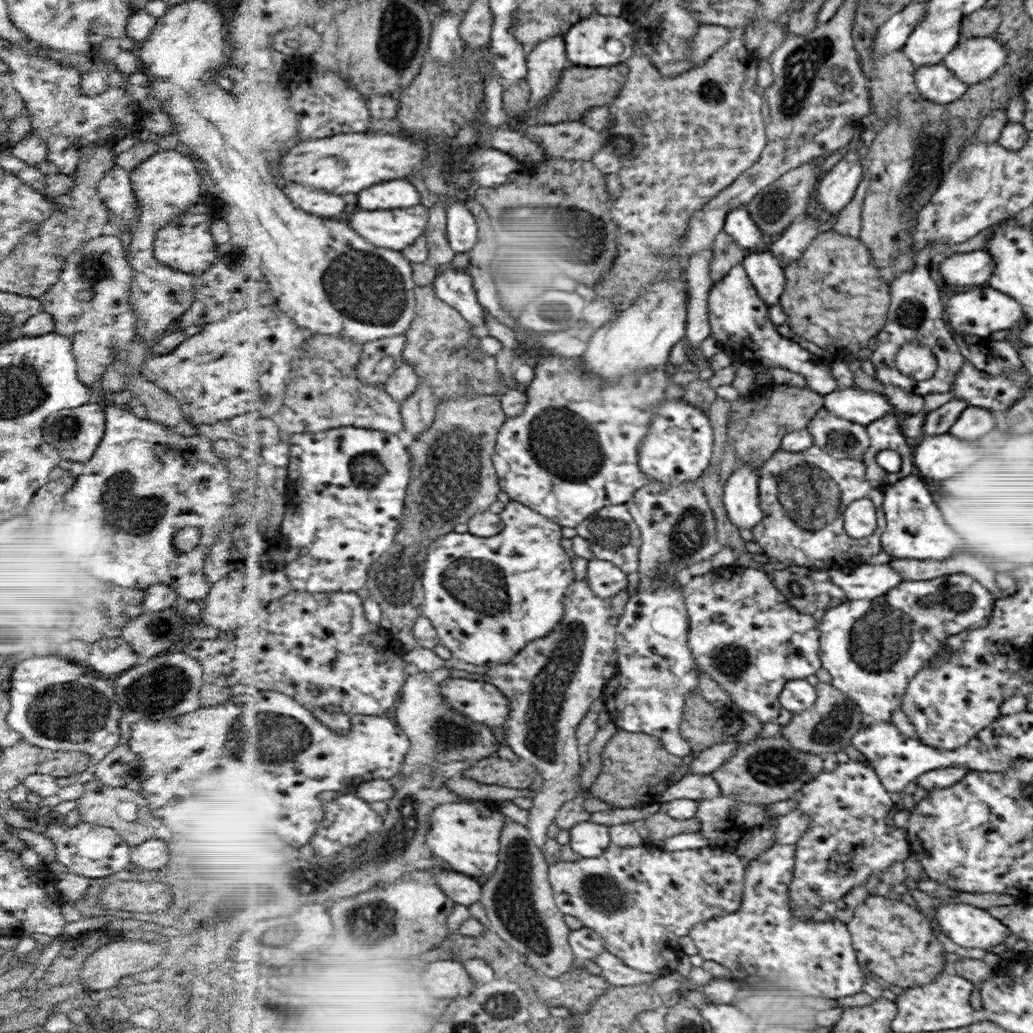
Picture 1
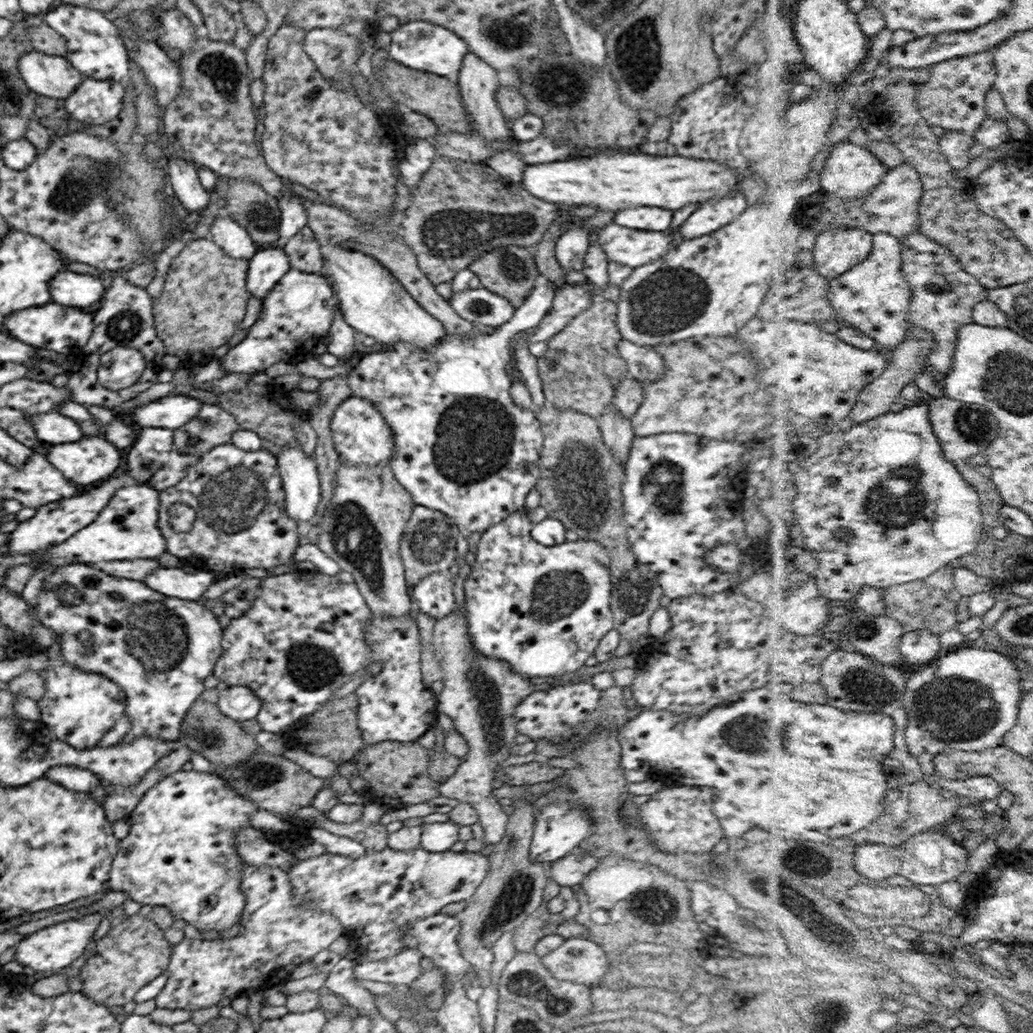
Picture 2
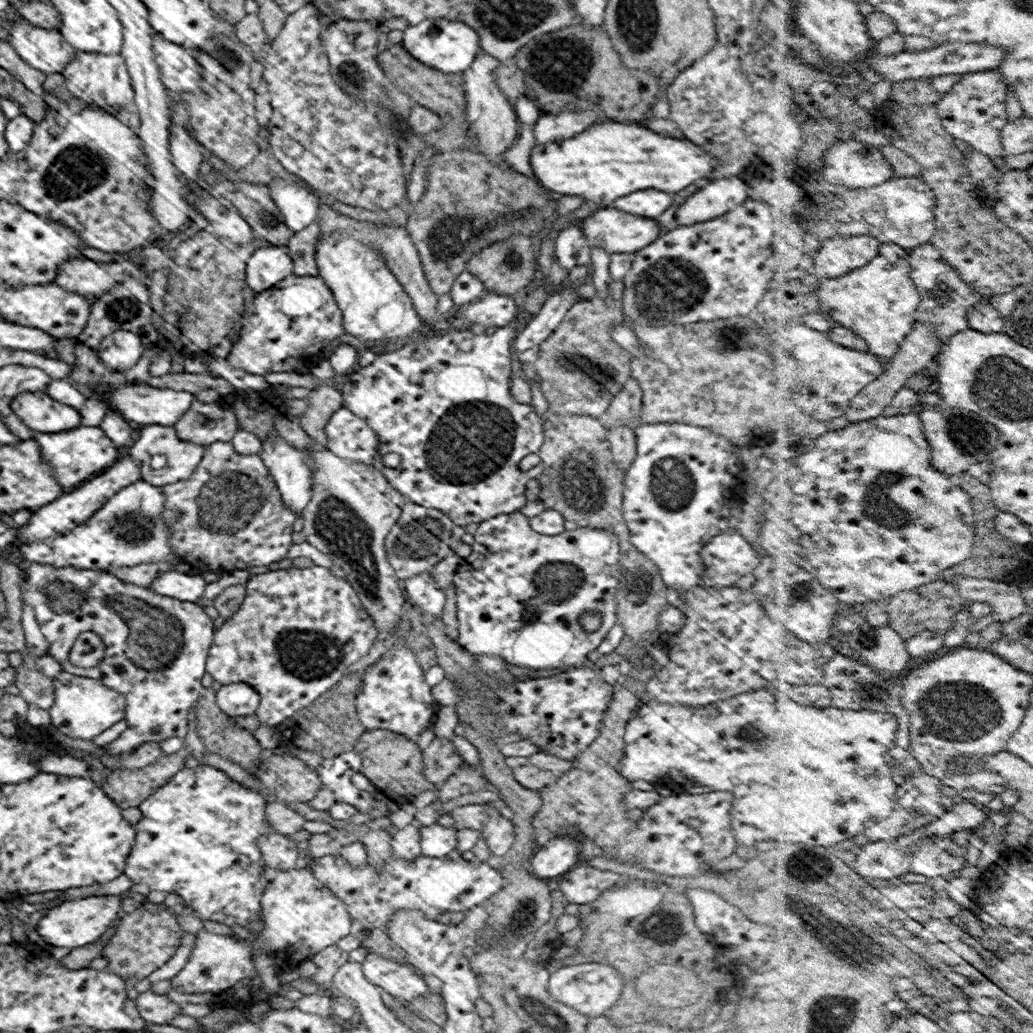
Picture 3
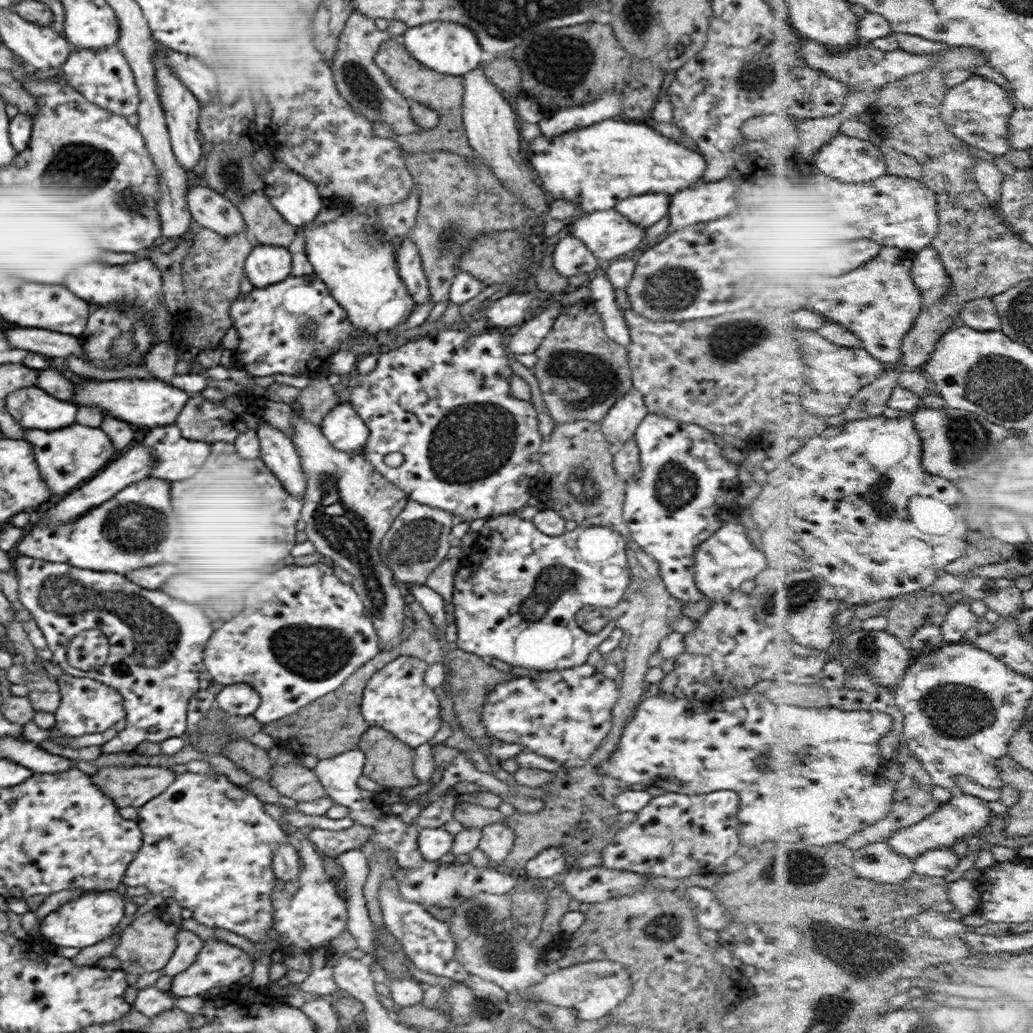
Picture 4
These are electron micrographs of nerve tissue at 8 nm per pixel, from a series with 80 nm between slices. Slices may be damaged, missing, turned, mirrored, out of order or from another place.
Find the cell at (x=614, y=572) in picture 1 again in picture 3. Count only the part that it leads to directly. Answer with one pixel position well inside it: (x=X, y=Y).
(x=423, y=590)

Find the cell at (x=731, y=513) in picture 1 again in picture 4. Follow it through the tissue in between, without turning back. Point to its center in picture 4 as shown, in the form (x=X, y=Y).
(x=278, y=452)

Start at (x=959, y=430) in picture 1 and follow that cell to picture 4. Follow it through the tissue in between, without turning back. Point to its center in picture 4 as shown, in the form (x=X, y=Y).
(x=33, y=409)

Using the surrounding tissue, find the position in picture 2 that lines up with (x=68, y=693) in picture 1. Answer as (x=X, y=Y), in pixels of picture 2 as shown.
(x=958, y=689)

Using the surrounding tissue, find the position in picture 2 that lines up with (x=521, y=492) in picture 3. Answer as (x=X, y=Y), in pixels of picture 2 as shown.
(x=524, y=497)

